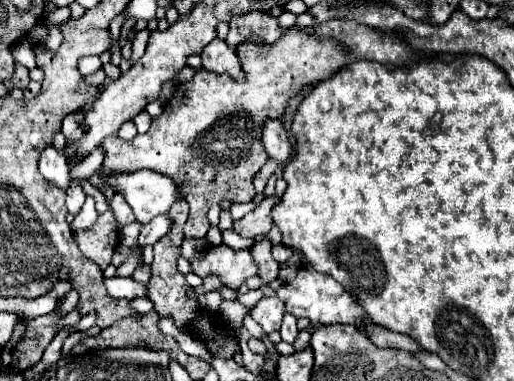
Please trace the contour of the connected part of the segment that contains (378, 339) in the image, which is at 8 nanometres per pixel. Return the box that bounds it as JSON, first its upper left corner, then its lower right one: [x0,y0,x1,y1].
[366,325,420,353]

